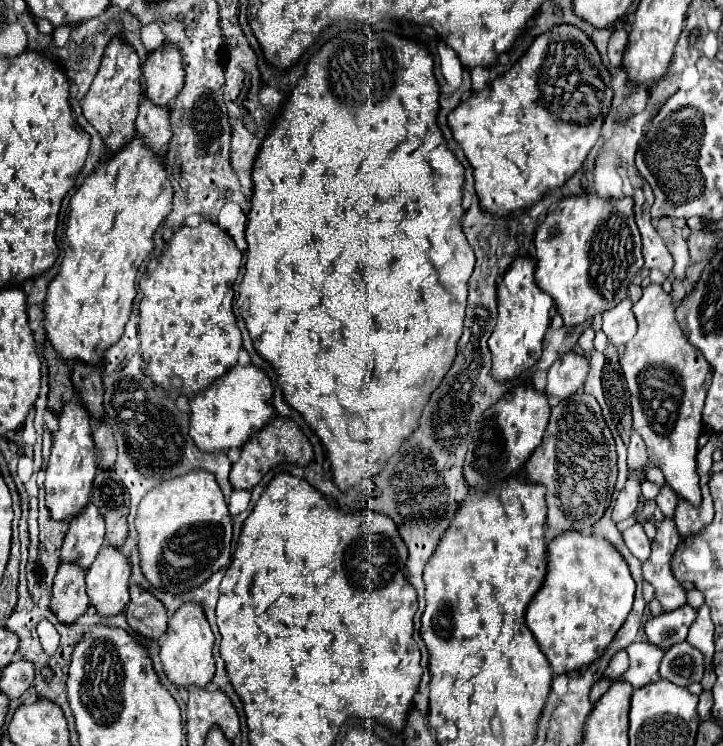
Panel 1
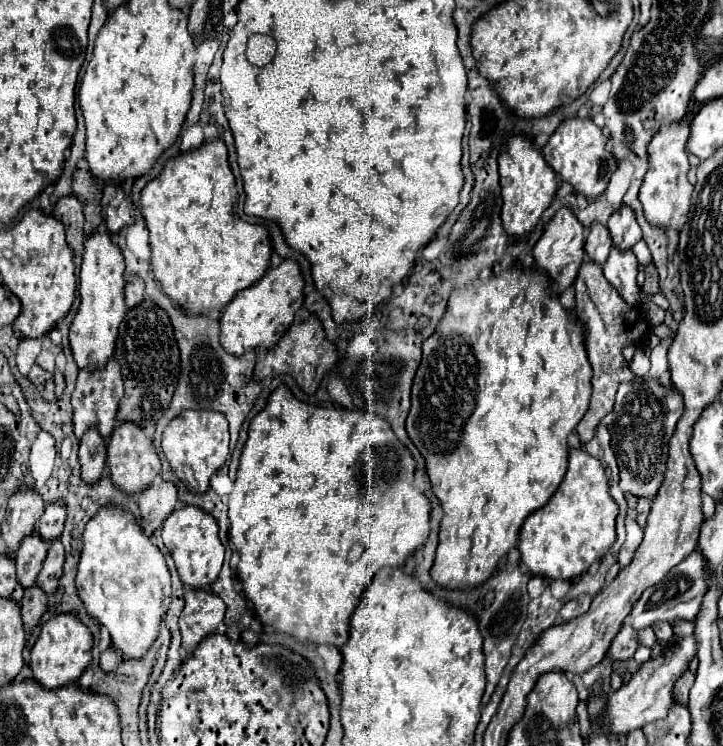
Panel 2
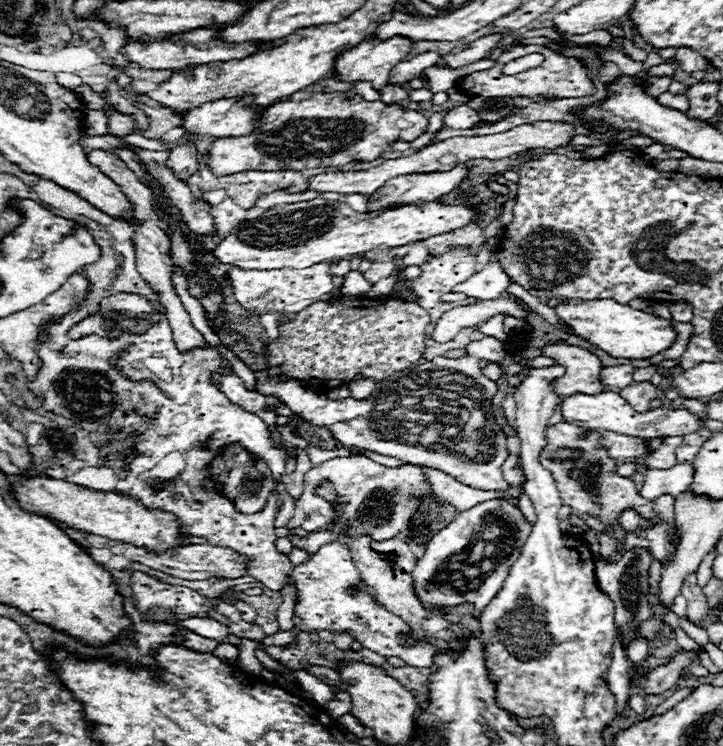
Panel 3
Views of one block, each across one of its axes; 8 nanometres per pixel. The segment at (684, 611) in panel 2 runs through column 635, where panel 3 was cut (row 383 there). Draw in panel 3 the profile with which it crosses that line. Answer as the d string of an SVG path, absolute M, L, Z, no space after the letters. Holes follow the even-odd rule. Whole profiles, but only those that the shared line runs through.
M620 364L620 366L608 366L604 368L604 384L610 386L610 390L622 390L624 386L628 386L632 382L634 376L634 366L630 364Z

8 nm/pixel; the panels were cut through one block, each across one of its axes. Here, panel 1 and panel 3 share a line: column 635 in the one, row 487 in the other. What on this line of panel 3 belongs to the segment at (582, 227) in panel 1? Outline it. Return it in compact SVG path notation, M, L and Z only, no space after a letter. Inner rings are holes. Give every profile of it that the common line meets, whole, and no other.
M226 446L222 454L218 454L210 464L208 464L208 476L210 480L222 484L220 494L224 498L230 498L232 504L236 506L236 512L240 514L256 514L264 510L268 496L276 490L278 482L272 478L272 472L268 470L268 464L260 458L254 460L254 456L244 450L244 446Z

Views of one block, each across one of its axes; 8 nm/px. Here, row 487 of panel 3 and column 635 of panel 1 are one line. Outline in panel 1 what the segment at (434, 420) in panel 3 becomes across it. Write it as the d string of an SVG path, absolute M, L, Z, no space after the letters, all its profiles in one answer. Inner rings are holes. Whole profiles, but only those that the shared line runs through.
M646 470L642 472L632 472L624 484L624 488L620 490L618 498L616 498L616 504L614 504L614 510L612 510L612 518L614 522L620 522L628 516L634 514L636 506L638 506L638 498L640 498L640 486L642 486L642 480L646 480Z

